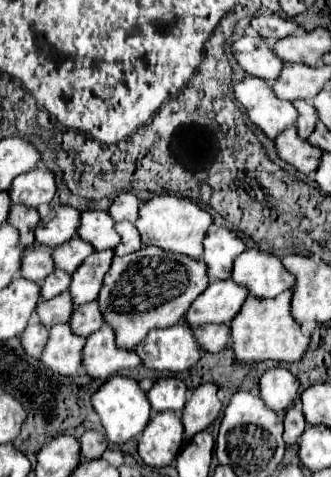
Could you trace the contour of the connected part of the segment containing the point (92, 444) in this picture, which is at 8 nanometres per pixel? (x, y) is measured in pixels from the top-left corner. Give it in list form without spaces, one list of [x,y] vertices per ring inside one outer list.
[[[88,430],[82,434],[80,438],[80,444],[82,444],[82,458],[84,460],[96,460],[100,458],[104,452],[106,452],[106,438],[104,434],[96,432],[96,430]]]

